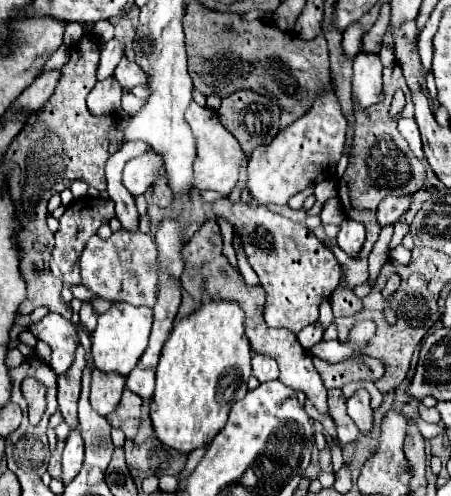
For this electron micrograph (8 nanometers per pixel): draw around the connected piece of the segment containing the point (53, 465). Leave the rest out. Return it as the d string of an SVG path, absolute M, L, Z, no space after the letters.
M58 441L56 451L52 451L52 457L50 457L50 463L48 463L48 473L54 479L60 479L60 455L62 455L62 449L64 449L64 443Z

